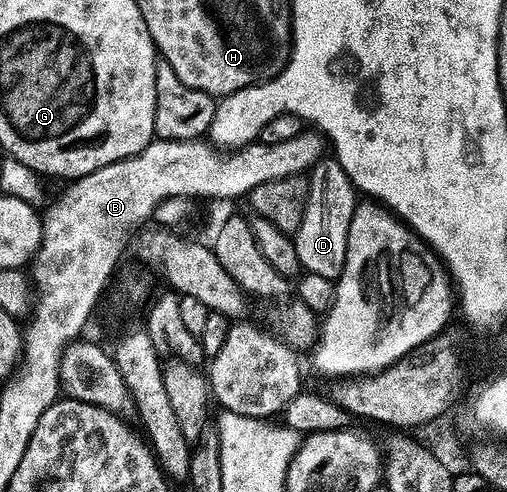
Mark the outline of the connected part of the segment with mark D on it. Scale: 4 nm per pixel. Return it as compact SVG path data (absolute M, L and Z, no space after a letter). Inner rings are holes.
M336 159L321 161L314 167L309 181L307 177L307 196L303 204L306 214L303 215L302 226L295 234L299 263L306 274L322 276L336 283L343 275L344 264L347 263L348 236L359 204L357 189Z

